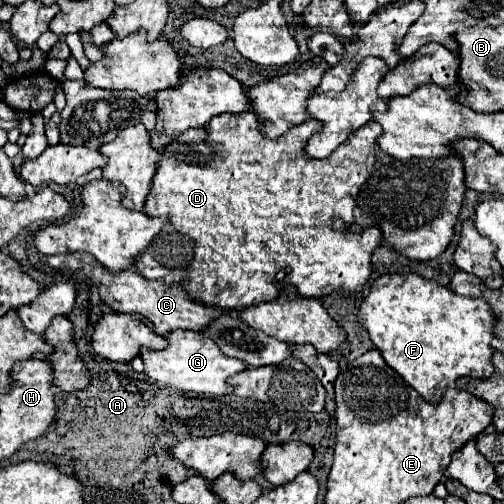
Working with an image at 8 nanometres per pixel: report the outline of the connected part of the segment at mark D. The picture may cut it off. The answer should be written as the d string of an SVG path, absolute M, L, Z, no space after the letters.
M252 111L238 113L238 115L224 113L224 115L218 115L218 117L212 117L204 127L196 127L196 129L184 131L184 135L178 135L176 141L172 141L168 147L162 149L160 167L156 169L156 179L152 179L152 191L148 193L148 199L144 203L144 213L152 215L152 217L166 215L168 217L168 225L164 225L160 235L156 235L156 239L150 243L150 251L144 251L144 255L140 259L136 259L136 263L134 263L136 271L142 277L148 277L148 279L160 279L162 277L162 279L166 279L168 285L172 281L180 283L184 287L186 295L190 295L190 299L196 301L196 303L210 305L210 307L222 307L222 309L236 309L236 311L242 311L244 307L276 299L278 297L278 289L272 285L272 281L274 281L274 275L280 269L286 269L286 267L290 269L288 283L296 287L296 293L300 297L322 297L322 295L328 295L332 291L360 291L364 287L364 283L368 281L368 277L370 277L370 255L380 245L380 231L376 227L368 227L364 233L350 233L344 227L344 219L352 221L352 211L354 211L354 205L356 205L358 189L364 185L364 181L374 171L374 163L376 163L374 149L376 149L376 139L380 135L380 125L376 121L366 123L364 127L354 131L326 159L312 159L312 157L304 155L304 143L306 145L310 135L320 129L320 123L316 119L308 119L302 125L292 127L286 135L278 139L264 137L258 127L260 127L258 117Z

